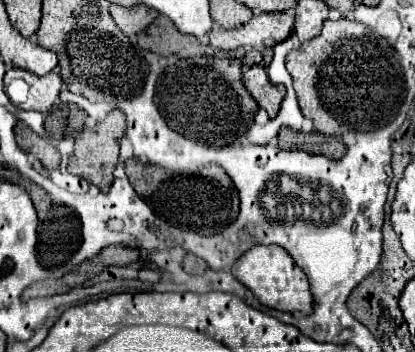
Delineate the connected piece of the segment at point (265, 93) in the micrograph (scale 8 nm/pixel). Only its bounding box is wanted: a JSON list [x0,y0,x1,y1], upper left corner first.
[242,65,286,119]

